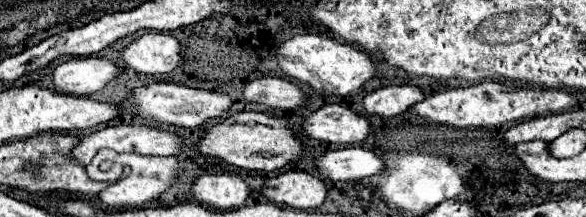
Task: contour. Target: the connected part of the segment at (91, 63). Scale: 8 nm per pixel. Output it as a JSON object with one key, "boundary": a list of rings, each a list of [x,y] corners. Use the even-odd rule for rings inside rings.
{"boundary":[[[73,58],[53,70],[53,90],[69,96],[89,96],[119,74],[119,68],[103,58]]]}

